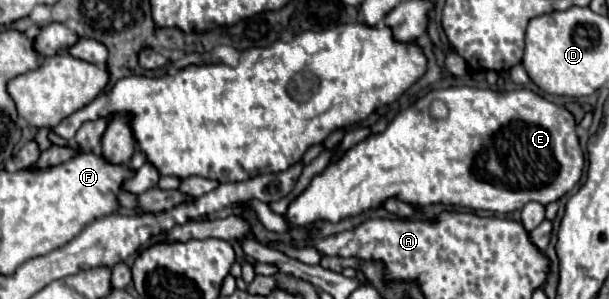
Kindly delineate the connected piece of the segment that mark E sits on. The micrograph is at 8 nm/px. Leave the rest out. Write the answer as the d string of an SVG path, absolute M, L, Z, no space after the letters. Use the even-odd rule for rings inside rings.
M454 86L428 92L408 110L402 110L382 134L368 136L348 150L340 162L314 176L310 188L288 206L286 218L294 226L312 224L316 220L338 222L346 216L366 212L368 208L378 208L390 196L410 204L452 204L494 214L510 214L532 200L540 204L556 202L580 182L582 168L584 154L576 134L576 120L564 106L556 106L526 88L500 92ZM432 102L444 105L446 117L436 119L432 116Z

